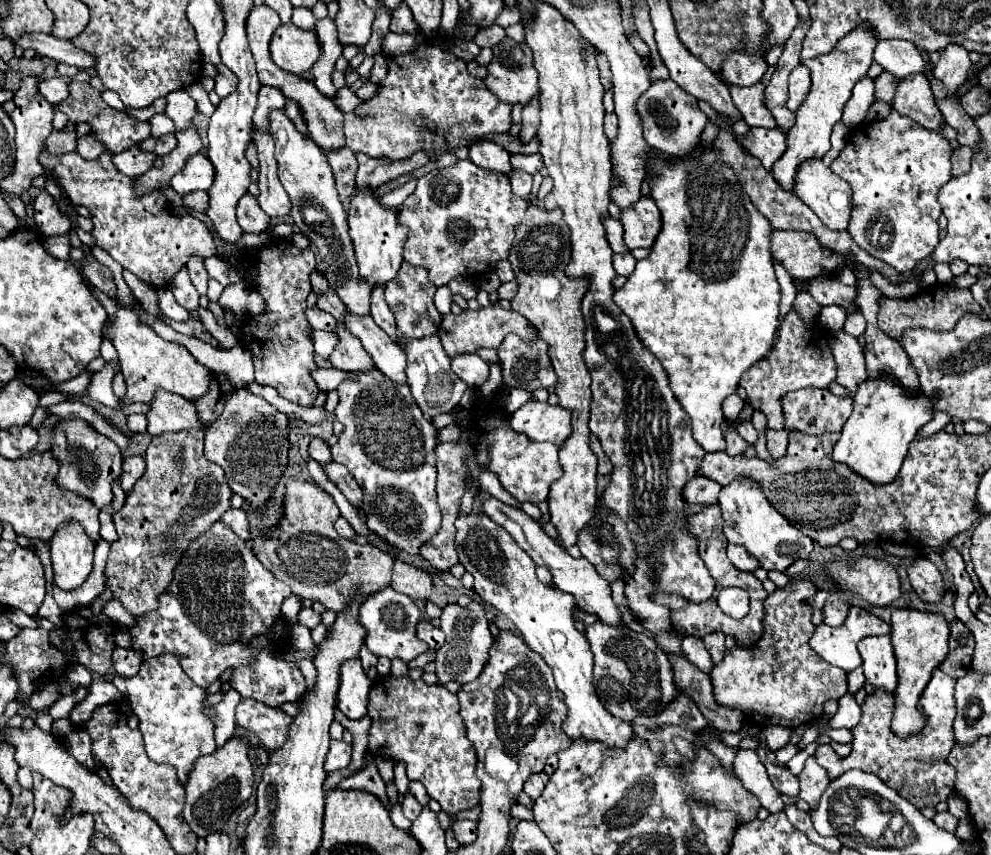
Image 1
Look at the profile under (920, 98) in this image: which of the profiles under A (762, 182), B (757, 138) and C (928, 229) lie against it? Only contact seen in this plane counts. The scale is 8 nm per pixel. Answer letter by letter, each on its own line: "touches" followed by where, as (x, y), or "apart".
A: apart
B: apart
C: touches (915, 121)

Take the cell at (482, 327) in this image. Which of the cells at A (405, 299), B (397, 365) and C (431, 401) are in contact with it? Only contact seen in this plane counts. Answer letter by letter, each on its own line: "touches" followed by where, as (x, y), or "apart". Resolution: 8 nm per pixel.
A: touches (440, 326)
B: apart
C: touches (443, 347)

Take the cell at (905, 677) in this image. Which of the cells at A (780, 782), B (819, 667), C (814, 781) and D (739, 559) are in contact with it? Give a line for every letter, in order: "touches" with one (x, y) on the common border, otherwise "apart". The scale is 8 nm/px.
A: apart
B: apart
C: apart
D: apart

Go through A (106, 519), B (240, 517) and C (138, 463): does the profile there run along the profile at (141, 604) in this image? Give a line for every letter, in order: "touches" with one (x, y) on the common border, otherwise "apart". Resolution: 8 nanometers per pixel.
A: touches (114, 527)
B: touches (224, 513)
C: touches (140, 476)

